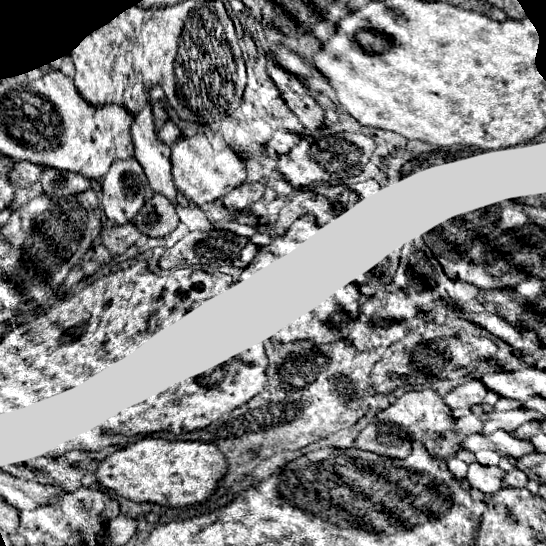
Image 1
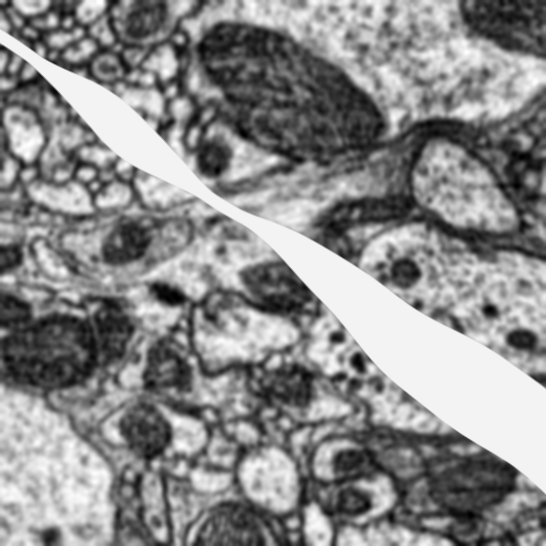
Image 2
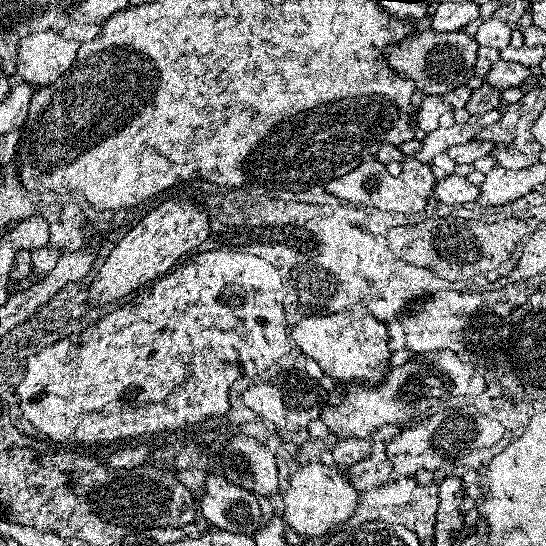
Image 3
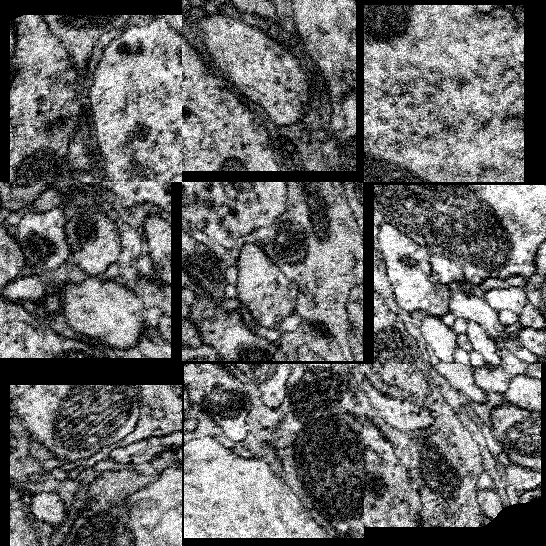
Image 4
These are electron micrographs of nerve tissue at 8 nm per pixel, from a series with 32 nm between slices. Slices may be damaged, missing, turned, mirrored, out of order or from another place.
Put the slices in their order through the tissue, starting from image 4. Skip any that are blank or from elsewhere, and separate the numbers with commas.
4, 3, 2, 1

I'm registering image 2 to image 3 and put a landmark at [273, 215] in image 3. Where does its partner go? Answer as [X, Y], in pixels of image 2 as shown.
[364, 188]

